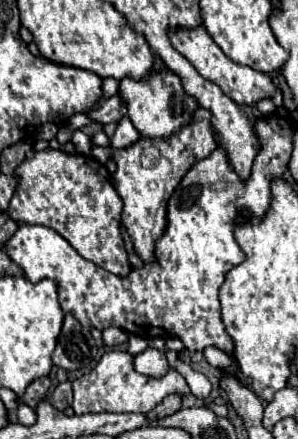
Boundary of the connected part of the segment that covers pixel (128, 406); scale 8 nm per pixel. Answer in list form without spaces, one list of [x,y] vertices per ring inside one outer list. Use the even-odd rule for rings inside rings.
[[[107,351],[95,369],[91,369],[87,375],[73,381],[73,411],[75,415],[83,413],[149,413],[155,405],[159,405],[169,393],[181,393],[187,395],[189,387],[175,369],[169,369],[169,373],[161,379],[143,377],[135,371],[134,356],[127,351]]]

